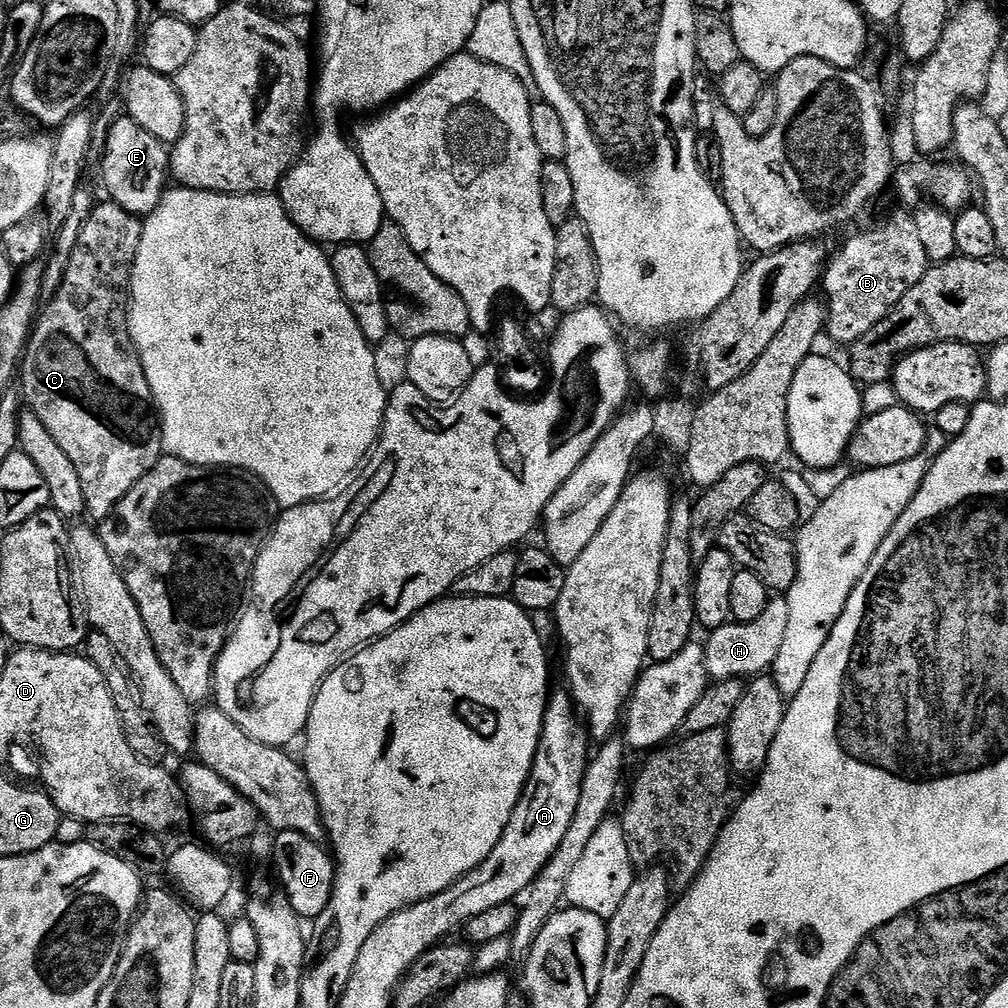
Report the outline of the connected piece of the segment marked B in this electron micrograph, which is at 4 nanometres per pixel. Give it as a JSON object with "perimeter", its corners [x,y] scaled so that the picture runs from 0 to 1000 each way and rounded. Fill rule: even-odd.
{"perimeter":[[[901,208],[893,209],[897,210],[887,211],[874,226],[843,235],[837,247],[830,254],[828,251],[818,265],[815,287],[821,293],[819,333],[829,341],[843,343],[855,331],[867,327],[922,268],[923,259],[911,233],[908,213]]]}

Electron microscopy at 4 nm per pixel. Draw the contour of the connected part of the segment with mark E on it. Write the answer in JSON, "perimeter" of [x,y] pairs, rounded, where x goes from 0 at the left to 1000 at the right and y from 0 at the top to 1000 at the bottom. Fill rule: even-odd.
{"perimeter":[[[123,113],[113,121],[113,125],[109,125],[109,133],[105,137],[101,155],[106,197],[121,204],[121,208],[129,212],[146,216],[159,203],[159,197],[162,196],[169,179],[168,148],[161,141],[157,141],[153,133],[145,133],[145,129],[137,125],[137,121]]]}

